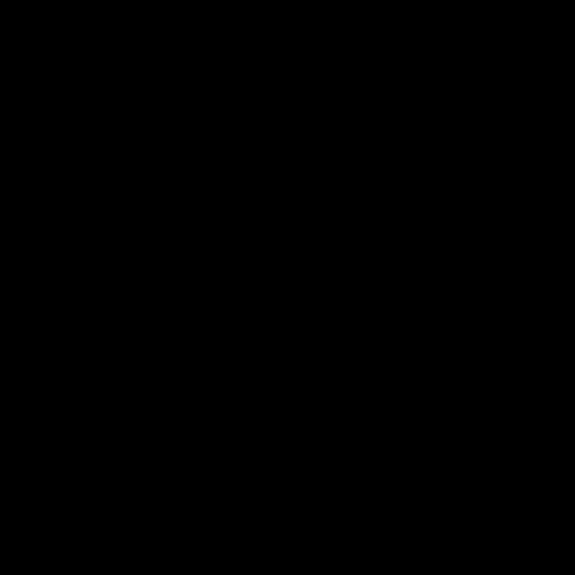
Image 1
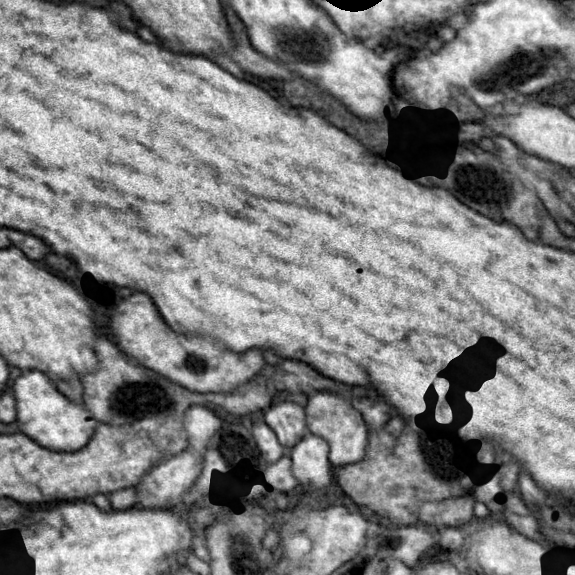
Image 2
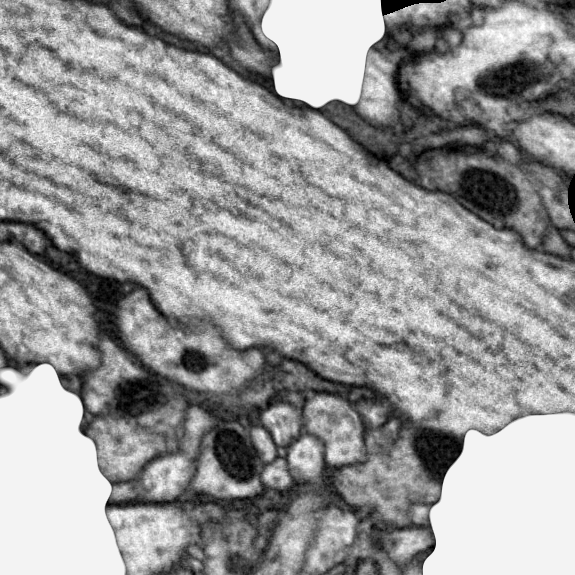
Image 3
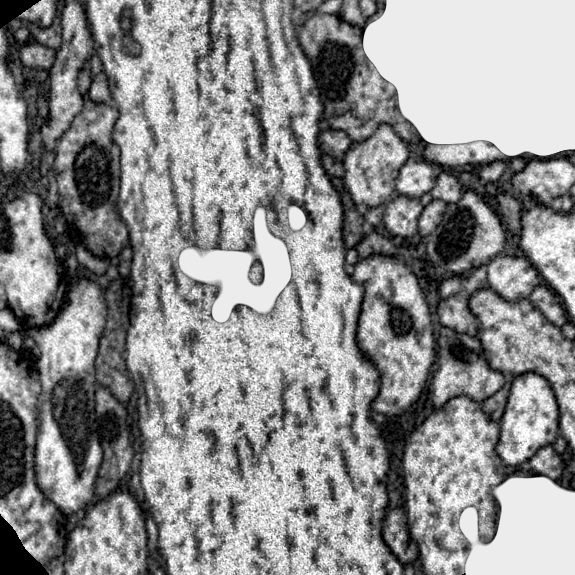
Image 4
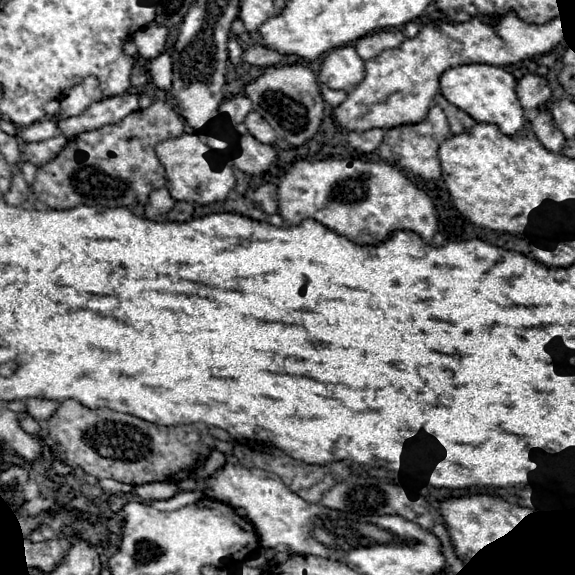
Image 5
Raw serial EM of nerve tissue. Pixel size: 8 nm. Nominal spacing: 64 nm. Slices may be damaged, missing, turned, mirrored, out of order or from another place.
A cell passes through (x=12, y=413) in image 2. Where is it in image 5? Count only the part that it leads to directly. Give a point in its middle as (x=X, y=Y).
(x=533, y=91)

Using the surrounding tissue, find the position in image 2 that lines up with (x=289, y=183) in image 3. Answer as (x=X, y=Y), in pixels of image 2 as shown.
(x=286, y=183)

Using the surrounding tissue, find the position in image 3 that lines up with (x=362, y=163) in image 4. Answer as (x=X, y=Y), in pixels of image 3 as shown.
(x=346, y=420)

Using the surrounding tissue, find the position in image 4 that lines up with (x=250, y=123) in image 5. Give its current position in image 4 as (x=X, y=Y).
(x=435, y=204)

